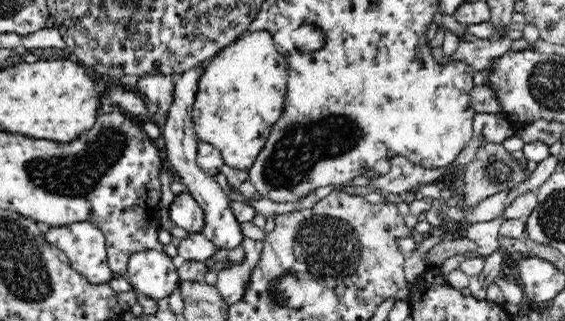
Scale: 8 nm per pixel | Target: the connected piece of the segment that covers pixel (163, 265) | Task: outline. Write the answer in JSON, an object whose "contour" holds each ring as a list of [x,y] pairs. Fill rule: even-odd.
{"contour":[[[160,248],[130,255],[124,277],[135,291],[152,300],[164,300],[180,288],[177,268]]]}

